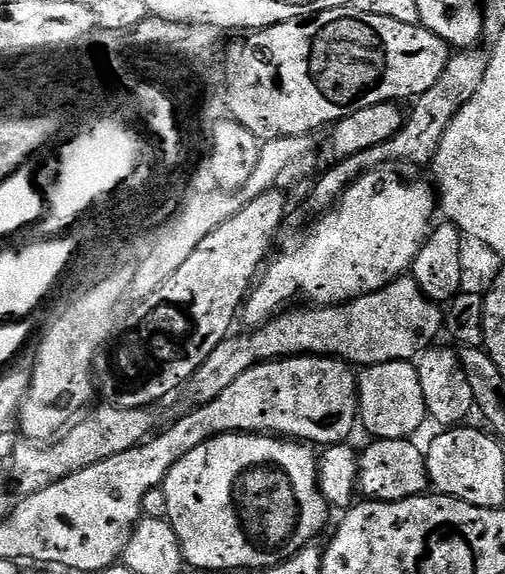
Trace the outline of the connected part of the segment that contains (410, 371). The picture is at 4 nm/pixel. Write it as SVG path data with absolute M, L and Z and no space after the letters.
M394 360L391 364L375 364L367 367L358 380L358 406L360 420L379 440L405 440L417 437L422 423L427 423L424 390L420 390L418 369L405 360Z

